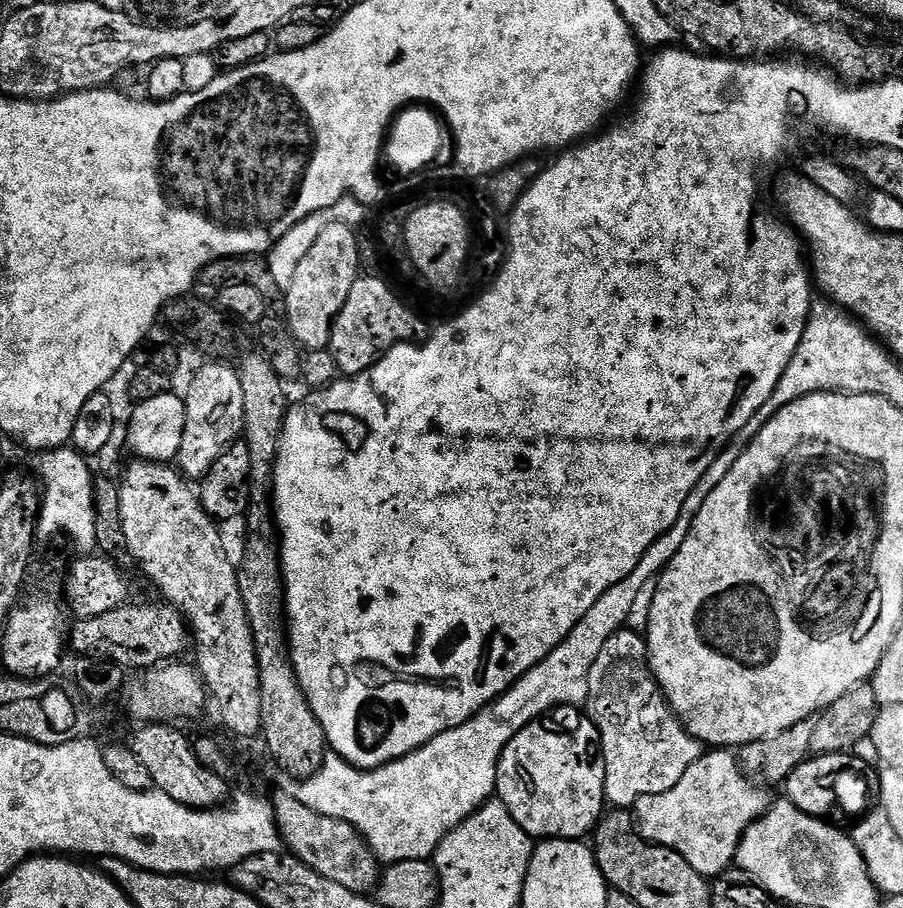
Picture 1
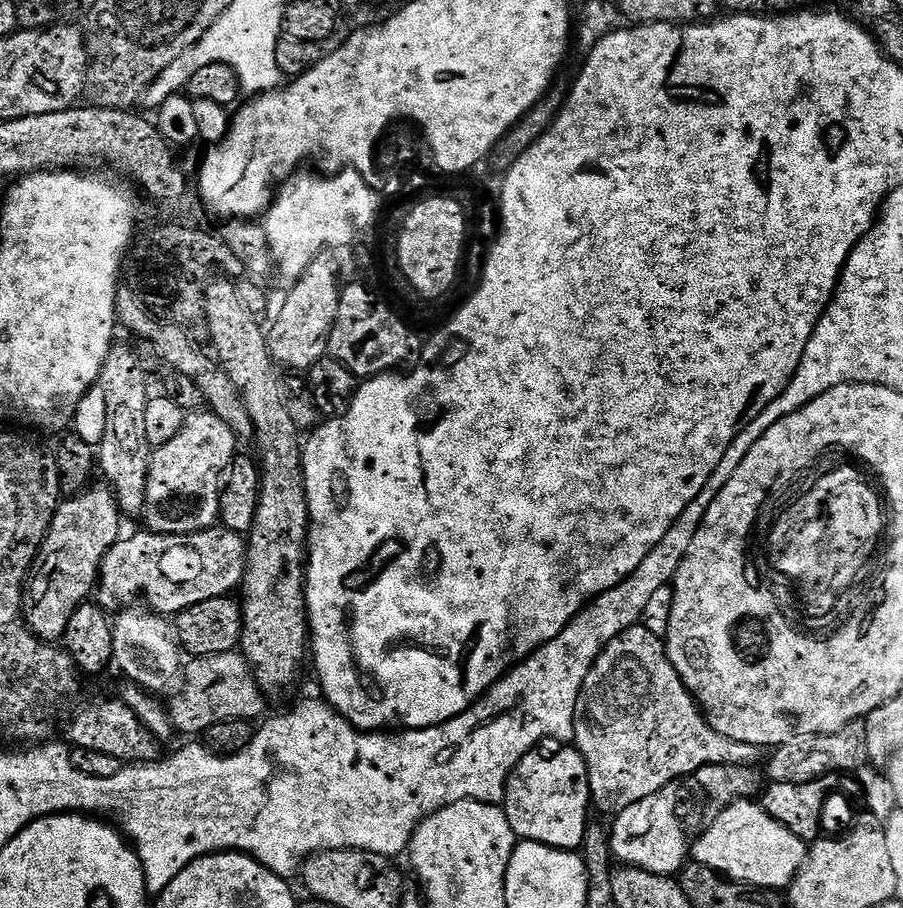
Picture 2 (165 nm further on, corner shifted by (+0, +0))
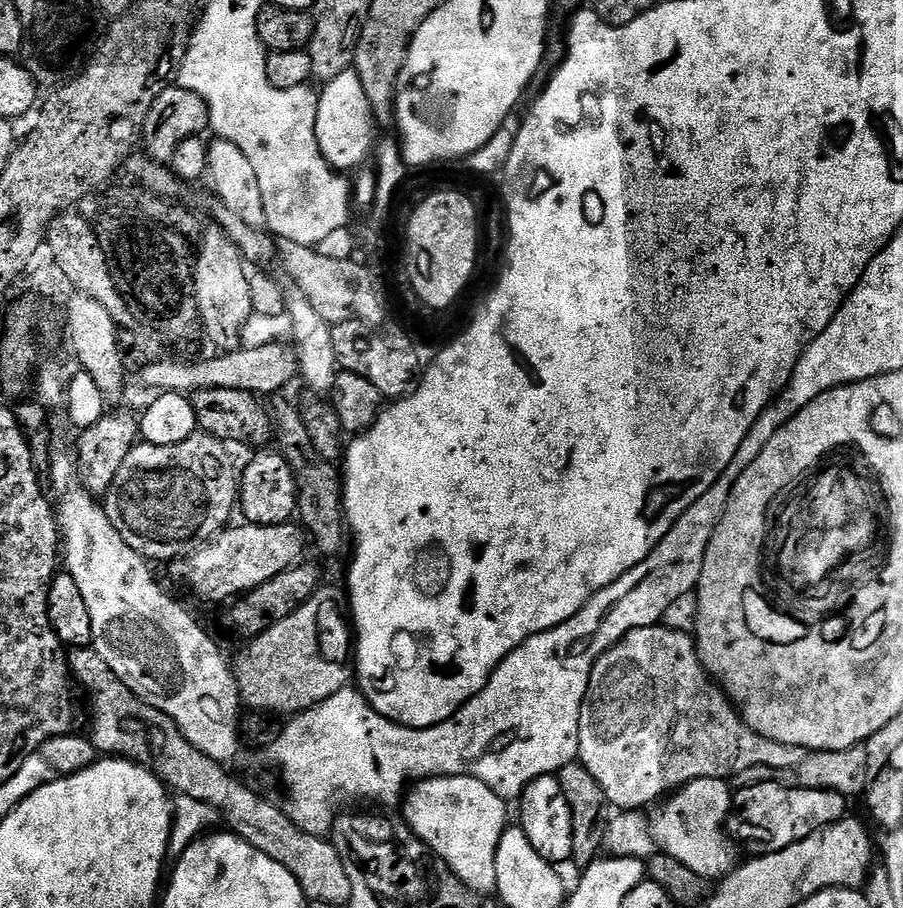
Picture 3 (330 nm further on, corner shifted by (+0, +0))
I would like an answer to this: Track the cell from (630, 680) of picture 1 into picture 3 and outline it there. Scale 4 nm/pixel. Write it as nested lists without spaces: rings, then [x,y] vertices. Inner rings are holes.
[[[663,626],[639,628],[623,636],[609,652],[601,654],[598,662],[592,668],[586,698],[582,702],[582,714],[580,715],[580,754],[578,760],[586,770],[590,770],[590,774],[594,774],[594,782],[598,782],[598,786],[602,786],[605,801],[611,807],[613,804],[616,810],[647,809],[647,804],[654,803],[660,795],[663,797],[665,794],[689,784],[691,780],[701,780],[702,778],[728,780],[742,774],[742,770],[750,770],[751,768],[778,768],[781,770],[788,768],[788,770],[794,770],[804,761],[805,755],[805,749],[775,744],[772,740],[762,738],[762,734],[758,734],[740,717],[735,704],[729,700],[723,688],[708,675],[702,666],[700,656],[696,653],[696,641],[687,632],[670,630]]]

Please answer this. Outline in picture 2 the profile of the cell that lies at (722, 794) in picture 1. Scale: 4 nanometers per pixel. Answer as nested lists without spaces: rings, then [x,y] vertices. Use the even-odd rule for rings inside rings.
[[[668,784],[660,792],[650,798],[642,798],[642,802],[634,802],[634,806],[626,806],[626,810],[615,813],[613,824],[610,824],[612,855],[621,865],[629,868],[641,868],[659,876],[672,876],[679,873],[690,856],[690,840],[684,833],[684,824],[676,813],[676,784]]]

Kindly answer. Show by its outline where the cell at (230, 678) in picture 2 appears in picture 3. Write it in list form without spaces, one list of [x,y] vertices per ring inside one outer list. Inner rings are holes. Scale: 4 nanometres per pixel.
[[[320,586],[308,601],[294,610],[294,614],[290,614],[290,618],[282,618],[282,622],[270,626],[249,644],[252,645],[234,660],[234,673],[241,705],[253,712],[270,712],[284,718],[291,717],[297,712],[304,712],[326,702],[326,698],[338,694],[338,690],[349,687],[354,676],[350,667],[354,636],[346,615],[346,596],[341,589],[339,592],[336,588]]]

